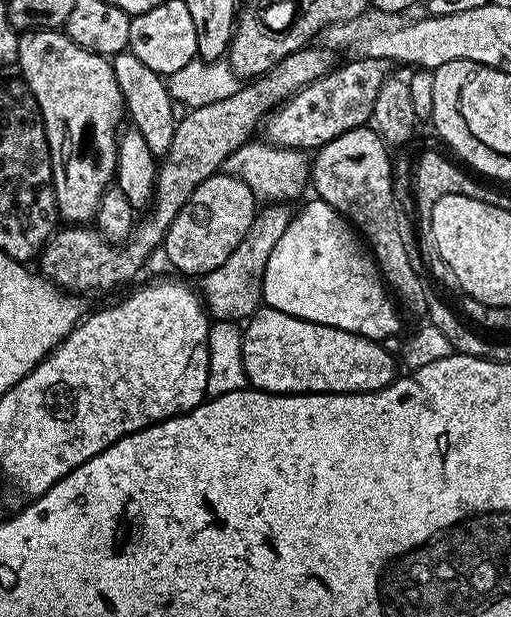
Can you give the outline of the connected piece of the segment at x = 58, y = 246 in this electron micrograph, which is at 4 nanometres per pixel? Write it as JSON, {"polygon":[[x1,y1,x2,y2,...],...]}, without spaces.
{"polygon":[[306,47,287,55,270,73,244,84,230,98,188,110,178,120,175,139,171,139,171,147,157,165,156,189,151,208,144,214,146,217,142,221,140,218,136,222,128,240,118,247,105,241,96,228,86,227,81,223,58,228,49,238,49,242,41,248,41,276,53,282,58,289,73,295,105,293,108,289,117,289,120,285,127,284,144,267,145,260,156,249,158,252,164,246,167,231,171,223,175,223,175,215,179,215,183,203,191,199,195,187,199,187,203,179,218,172,224,160,237,148,254,140,256,133,253,132,262,128,265,118,278,105,288,101,303,87,315,83,315,79,323,79,323,75,335,68,334,50,313,48]]}

